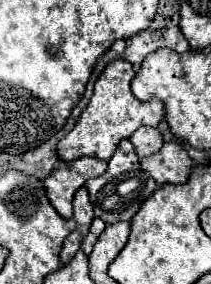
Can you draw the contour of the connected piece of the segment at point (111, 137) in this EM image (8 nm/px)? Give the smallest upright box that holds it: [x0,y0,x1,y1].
[58,59,164,161]

